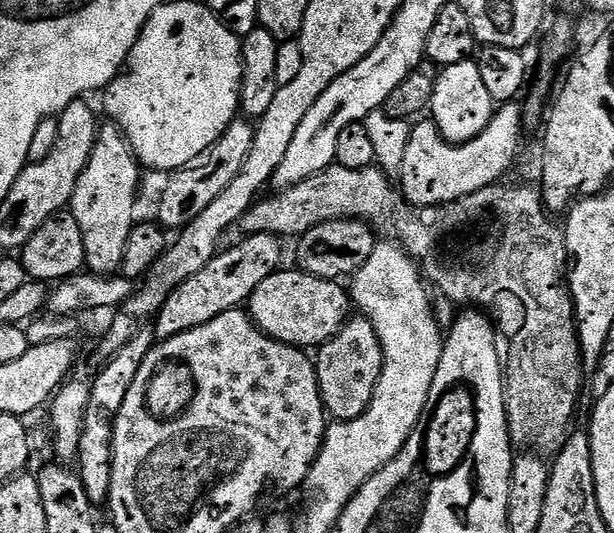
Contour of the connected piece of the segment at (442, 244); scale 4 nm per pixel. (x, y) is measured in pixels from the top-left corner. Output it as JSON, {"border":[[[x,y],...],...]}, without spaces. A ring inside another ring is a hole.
{"border":[[[337,165],[325,167],[320,173],[316,173],[307,179],[301,179],[299,183],[291,183],[289,187],[283,187],[275,190],[275,195],[267,194],[265,197],[259,198],[252,206],[244,212],[240,217],[243,232],[246,235],[276,235],[279,237],[287,237],[286,235],[294,235],[293,237],[301,237],[304,233],[308,233],[308,229],[312,229],[321,223],[328,221],[336,221],[337,219],[360,219],[365,221],[371,228],[387,227],[390,231],[395,231],[397,238],[401,240],[407,251],[420,264],[420,270],[424,276],[425,282],[428,284],[429,290],[432,292],[432,302],[436,312],[436,318],[439,324],[446,325],[451,322],[459,314],[460,309],[469,308],[473,305],[475,308],[481,309],[485,314],[489,315],[491,320],[496,324],[497,330],[503,336],[511,335],[510,339],[510,356],[507,354],[504,359],[504,375],[506,385],[506,420],[510,426],[510,441],[515,448],[525,449],[530,453],[537,453],[543,457],[553,457],[557,455],[560,448],[566,444],[572,428],[575,426],[574,414],[578,411],[578,394],[582,391],[582,375],[584,376],[584,368],[582,365],[582,350],[578,344],[578,320],[574,318],[574,302],[570,296],[570,289],[564,282],[566,273],[566,237],[561,226],[558,227],[553,223],[551,212],[547,211],[546,206],[542,203],[542,193],[537,186],[534,187],[502,187],[503,185],[495,185],[493,187],[485,187],[476,193],[472,193],[468,197],[460,197],[460,201],[455,203],[446,203],[442,207],[424,207],[415,209],[410,206],[402,197],[401,190],[397,186],[390,184],[390,179],[380,169],[381,166],[365,167],[364,169],[344,169]],[[474,227],[474,243],[470,239],[461,239],[458,231],[470,231]]]}

